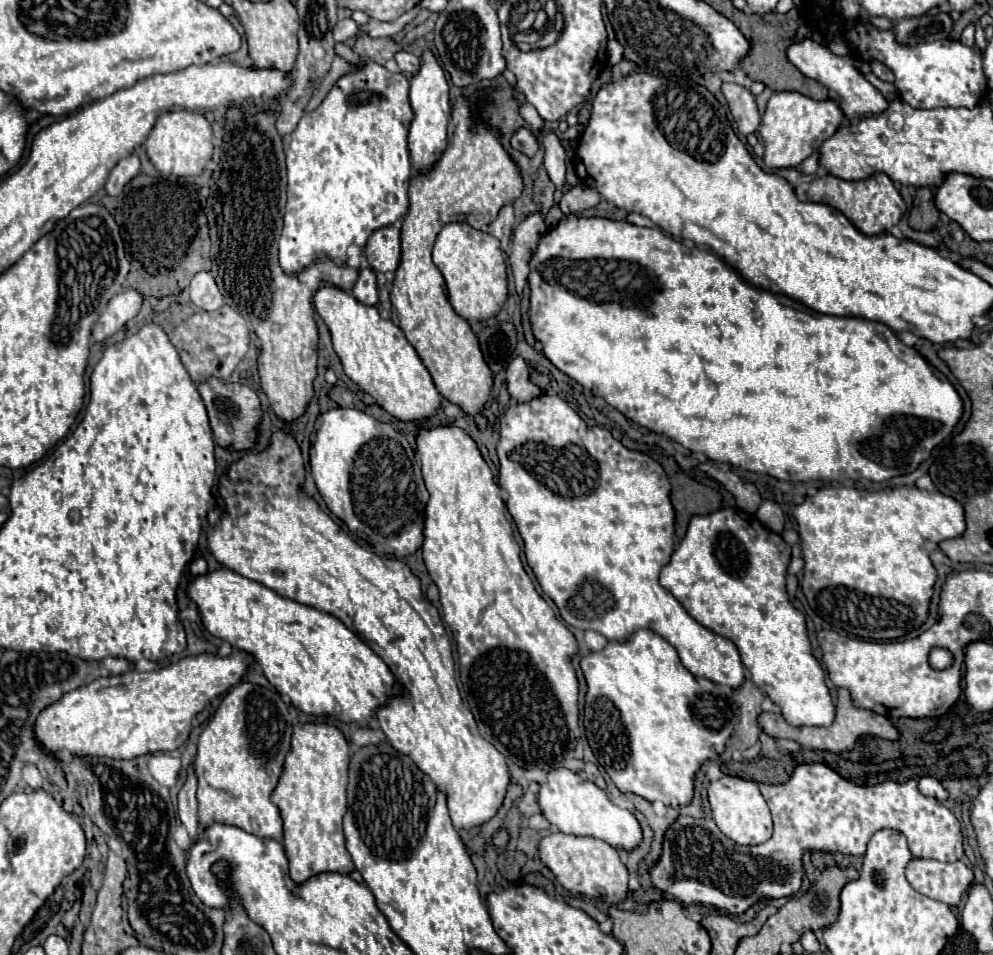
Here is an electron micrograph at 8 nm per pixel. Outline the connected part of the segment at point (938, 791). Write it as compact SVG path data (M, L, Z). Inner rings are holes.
M922 777L920 783L918 783L918 787L920 787L920 791L922 791L924 795L936 797L936 799L942 801L942 803L948 799L948 791L946 791L944 785L942 785L938 779L934 779L934 777Z

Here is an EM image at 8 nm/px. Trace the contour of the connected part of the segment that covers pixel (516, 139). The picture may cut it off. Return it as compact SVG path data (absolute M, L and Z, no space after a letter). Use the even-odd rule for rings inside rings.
M520 127L518 133L512 135L511 146L532 158L539 149L539 143L528 129Z

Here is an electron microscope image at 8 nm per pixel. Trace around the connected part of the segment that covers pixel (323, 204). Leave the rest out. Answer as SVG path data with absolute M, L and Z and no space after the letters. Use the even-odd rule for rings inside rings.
M336 43L335 52L350 63L364 61L364 67L338 79L320 107L298 121L298 127L290 135L290 145L284 151L288 169L288 201L278 241L278 259L282 271L290 277L296 277L304 269L312 267L318 259L330 259L336 265L346 265L346 249L350 245L364 249L368 237L376 229L404 219L408 211L412 165L406 139L414 117L408 101L408 79L404 75L390 75L386 67L370 59L360 59L346 43Z

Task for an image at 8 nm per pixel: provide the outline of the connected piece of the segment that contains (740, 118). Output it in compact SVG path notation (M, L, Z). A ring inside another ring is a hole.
M724 83L722 93L728 101L728 107L736 121L738 133L742 133L742 135L756 133L756 129L760 125L760 113L758 113L754 95L746 87L736 85L736 83Z

